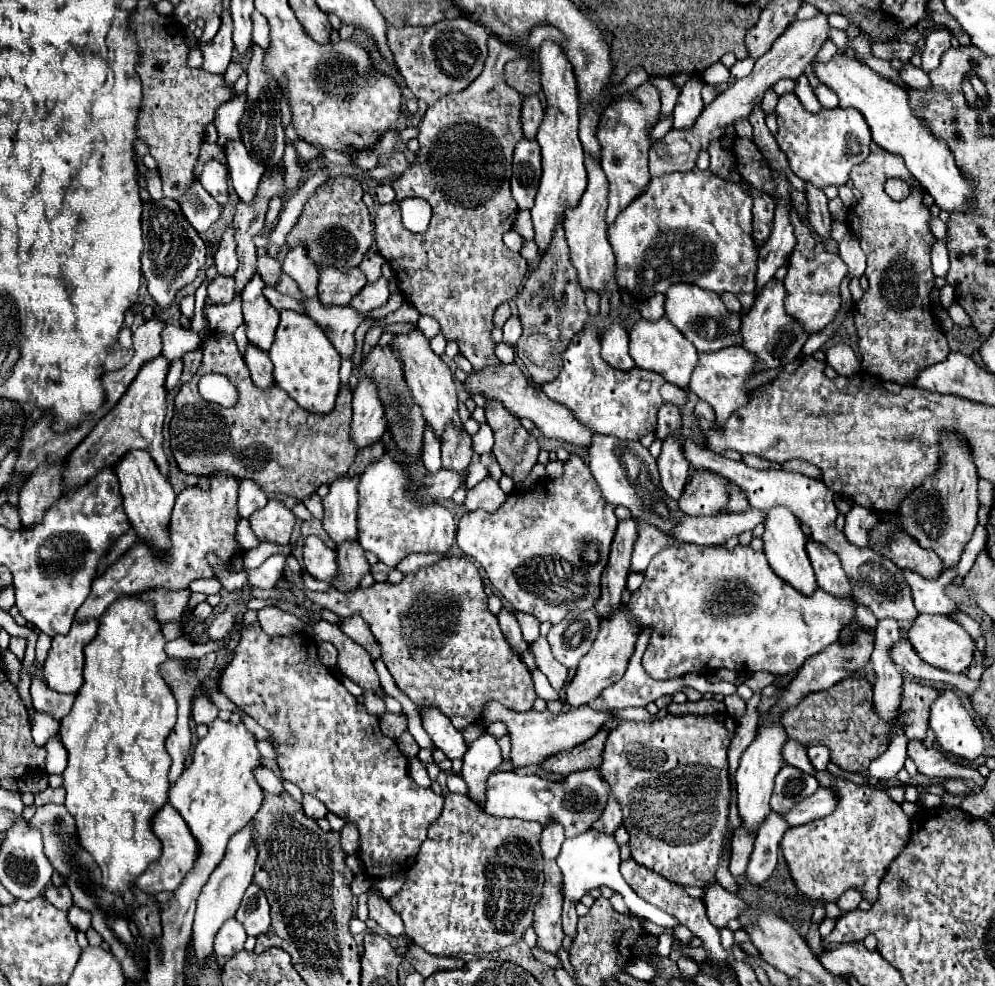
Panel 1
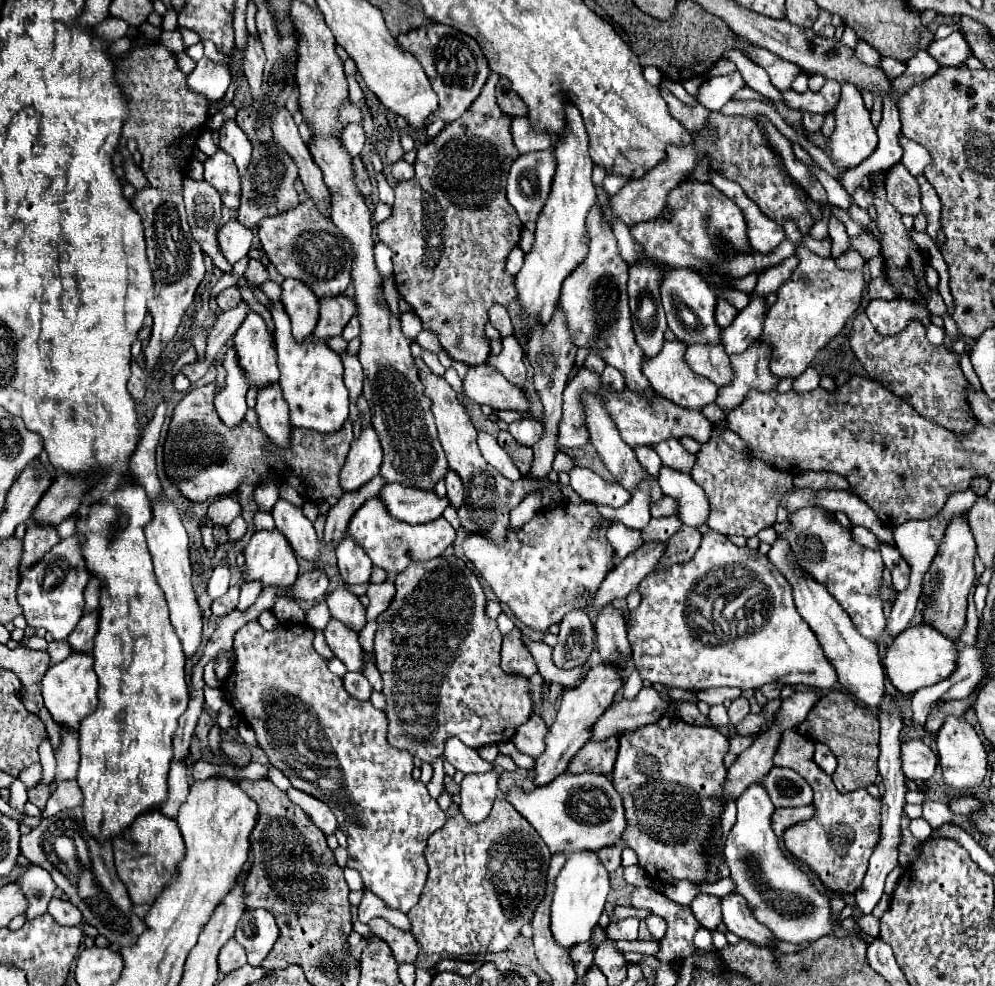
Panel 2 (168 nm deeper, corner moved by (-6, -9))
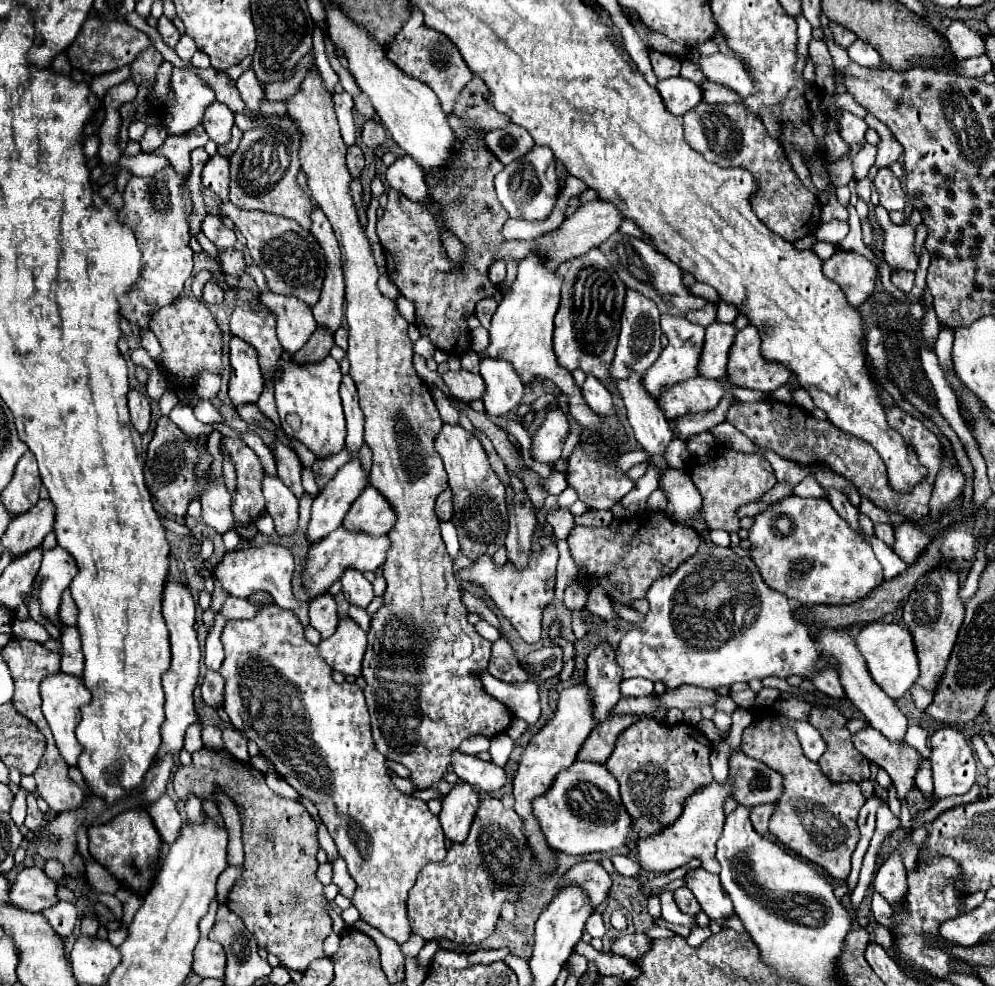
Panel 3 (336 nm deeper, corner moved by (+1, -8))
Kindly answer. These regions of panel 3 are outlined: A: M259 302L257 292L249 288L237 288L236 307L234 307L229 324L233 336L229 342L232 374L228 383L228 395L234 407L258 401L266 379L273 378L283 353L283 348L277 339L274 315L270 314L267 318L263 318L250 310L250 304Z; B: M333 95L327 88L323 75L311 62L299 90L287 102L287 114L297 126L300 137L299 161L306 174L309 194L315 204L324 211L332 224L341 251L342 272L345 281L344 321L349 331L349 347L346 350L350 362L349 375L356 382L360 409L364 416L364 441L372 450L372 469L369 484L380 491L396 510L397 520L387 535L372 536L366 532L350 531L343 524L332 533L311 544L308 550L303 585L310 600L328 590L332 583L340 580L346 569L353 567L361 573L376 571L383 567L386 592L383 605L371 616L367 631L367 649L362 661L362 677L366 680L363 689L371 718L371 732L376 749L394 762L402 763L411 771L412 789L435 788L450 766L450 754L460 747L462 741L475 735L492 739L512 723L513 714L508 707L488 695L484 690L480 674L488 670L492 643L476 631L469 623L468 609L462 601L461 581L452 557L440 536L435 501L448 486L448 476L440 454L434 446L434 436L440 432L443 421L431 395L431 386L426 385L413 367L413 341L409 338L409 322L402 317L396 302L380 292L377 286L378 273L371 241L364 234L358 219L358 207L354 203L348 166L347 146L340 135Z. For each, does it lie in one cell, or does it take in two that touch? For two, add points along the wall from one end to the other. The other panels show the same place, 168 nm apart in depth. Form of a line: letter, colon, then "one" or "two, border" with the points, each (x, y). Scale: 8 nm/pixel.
A: two, border (233, 336), (243, 338), (254, 348), (257, 353), (259, 367), (266, 378)
B: two, border (387, 535), (391, 540), (391, 544), (385, 556), (383, 566)

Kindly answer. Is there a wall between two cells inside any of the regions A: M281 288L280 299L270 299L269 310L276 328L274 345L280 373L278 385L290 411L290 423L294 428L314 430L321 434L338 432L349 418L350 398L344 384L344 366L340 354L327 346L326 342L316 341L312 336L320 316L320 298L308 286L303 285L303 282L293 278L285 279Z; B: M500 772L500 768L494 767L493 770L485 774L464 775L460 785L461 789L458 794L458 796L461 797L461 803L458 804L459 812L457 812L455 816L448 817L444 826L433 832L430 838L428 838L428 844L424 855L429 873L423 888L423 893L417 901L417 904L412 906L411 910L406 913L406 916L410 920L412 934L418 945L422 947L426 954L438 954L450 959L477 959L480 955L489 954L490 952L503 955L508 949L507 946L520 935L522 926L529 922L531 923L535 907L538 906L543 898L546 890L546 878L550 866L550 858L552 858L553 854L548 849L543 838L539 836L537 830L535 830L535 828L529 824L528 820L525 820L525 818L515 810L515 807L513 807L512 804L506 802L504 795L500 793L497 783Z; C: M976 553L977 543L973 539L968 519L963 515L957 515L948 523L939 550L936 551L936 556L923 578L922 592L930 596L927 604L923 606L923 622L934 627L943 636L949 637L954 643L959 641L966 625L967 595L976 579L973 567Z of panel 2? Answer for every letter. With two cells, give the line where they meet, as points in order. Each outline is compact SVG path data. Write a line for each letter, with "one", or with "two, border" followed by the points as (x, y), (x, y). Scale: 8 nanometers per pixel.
A: two, border (280, 299), (289, 318), (293, 337), (300, 342), (311, 336)
B: two, border (500, 793), (493, 801), (486, 817), (477, 823), (470, 823), (459, 812)
C: one

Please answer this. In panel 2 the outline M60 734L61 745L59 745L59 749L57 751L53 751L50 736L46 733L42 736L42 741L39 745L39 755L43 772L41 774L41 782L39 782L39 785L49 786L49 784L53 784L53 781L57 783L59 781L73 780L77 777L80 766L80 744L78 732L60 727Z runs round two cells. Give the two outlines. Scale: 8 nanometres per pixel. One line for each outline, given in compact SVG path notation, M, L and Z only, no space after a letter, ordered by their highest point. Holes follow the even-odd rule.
M60 727L61 745L54 751L56 759L55 783L76 779L80 766L78 732Z
M46 733L42 736L42 741L39 745L39 755L41 768L43 768L39 785L49 786L49 784L53 784L53 781L55 781L56 759L51 746L50 736Z

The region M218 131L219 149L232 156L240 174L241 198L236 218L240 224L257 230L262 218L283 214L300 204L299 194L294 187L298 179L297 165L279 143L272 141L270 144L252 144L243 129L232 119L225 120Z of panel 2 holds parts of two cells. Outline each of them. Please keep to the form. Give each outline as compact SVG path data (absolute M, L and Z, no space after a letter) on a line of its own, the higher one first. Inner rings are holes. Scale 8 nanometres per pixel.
M225 120L219 128L219 149L232 156L236 169L243 177L250 165L252 155L252 142L249 142L243 129L239 128L235 120Z
M279 143L253 144L250 165L245 175L240 177L241 198L237 221L247 228L257 230L262 218L277 216L297 207L300 204L299 194L294 187L297 179L297 165Z

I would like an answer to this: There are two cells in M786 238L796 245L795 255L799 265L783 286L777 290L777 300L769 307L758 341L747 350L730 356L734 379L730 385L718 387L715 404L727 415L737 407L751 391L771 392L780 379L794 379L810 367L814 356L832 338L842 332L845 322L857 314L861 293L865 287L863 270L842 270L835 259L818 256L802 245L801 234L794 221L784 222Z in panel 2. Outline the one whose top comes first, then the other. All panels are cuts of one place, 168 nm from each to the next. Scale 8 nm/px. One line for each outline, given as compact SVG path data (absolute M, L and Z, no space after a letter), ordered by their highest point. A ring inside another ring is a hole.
M794 221L784 222L784 234L786 238L796 245L795 255L799 259L799 265L791 274L783 286L777 290L777 300L769 307L763 322L763 330L759 335L758 342L767 343L772 350L769 368L776 378L794 379L801 375L806 368L810 367L814 356L827 345L832 338L842 332L845 322L857 314L861 304L861 293L865 287L863 270L842 270L837 266L835 259L818 256L802 245L804 234L801 234Z
M753 342L747 350L730 356L734 379L730 385L718 387L715 404L727 415L737 407L751 391L771 392L780 378L771 374L768 366L772 350L767 343Z

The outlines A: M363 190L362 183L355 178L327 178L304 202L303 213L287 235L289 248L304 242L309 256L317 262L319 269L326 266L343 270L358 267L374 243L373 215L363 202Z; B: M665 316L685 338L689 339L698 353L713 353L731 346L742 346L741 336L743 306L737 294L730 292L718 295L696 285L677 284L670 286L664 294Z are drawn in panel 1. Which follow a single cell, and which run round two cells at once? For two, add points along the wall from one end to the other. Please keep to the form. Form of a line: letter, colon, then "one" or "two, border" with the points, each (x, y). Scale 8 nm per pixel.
A: one
B: two, border (720, 295), (720, 300), (729, 311), (740, 312)

